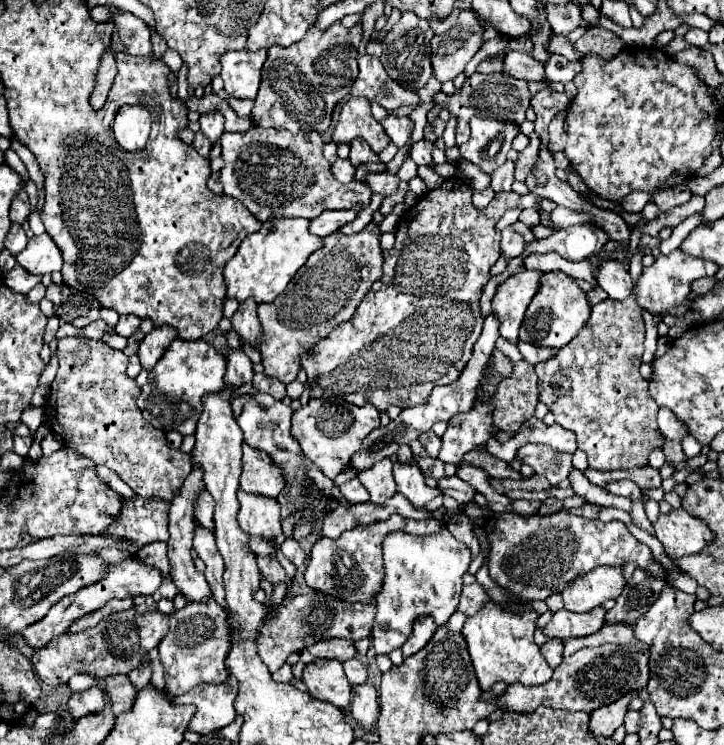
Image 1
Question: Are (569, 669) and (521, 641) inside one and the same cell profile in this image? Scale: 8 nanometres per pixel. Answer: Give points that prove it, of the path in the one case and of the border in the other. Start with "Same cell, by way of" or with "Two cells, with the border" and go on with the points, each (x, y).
Two cells, with the border (508, 686), (517, 683), (523, 684), (527, 687), (541, 686), (542, 684), (548, 682), (548, 680), (550, 680), (550, 678), (553, 676), (553, 669)

